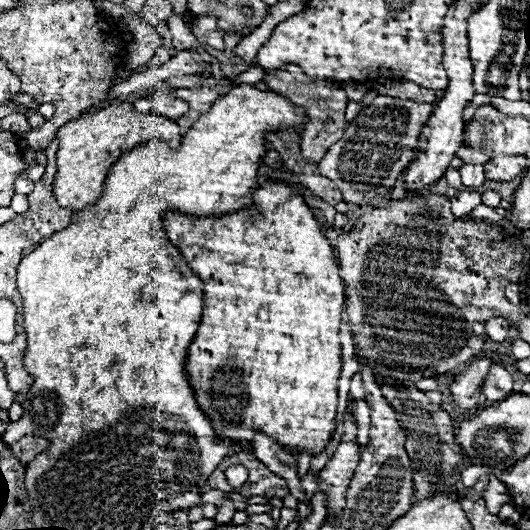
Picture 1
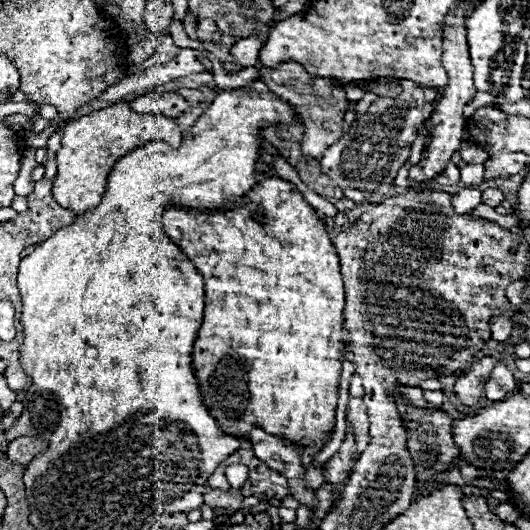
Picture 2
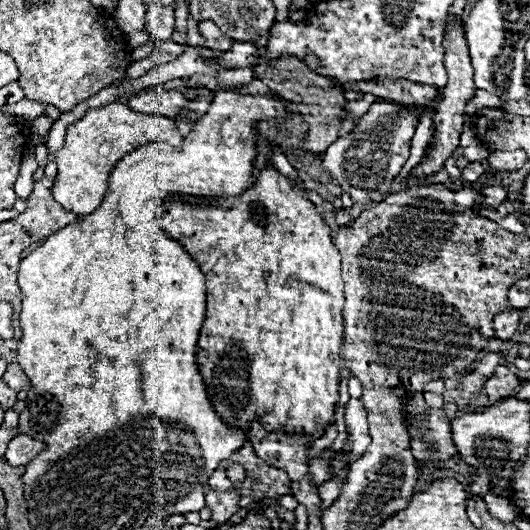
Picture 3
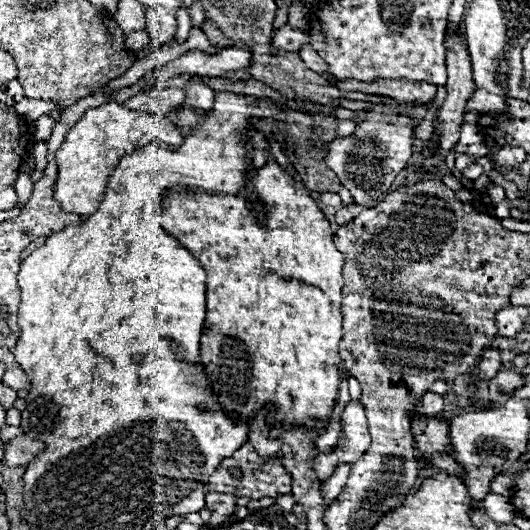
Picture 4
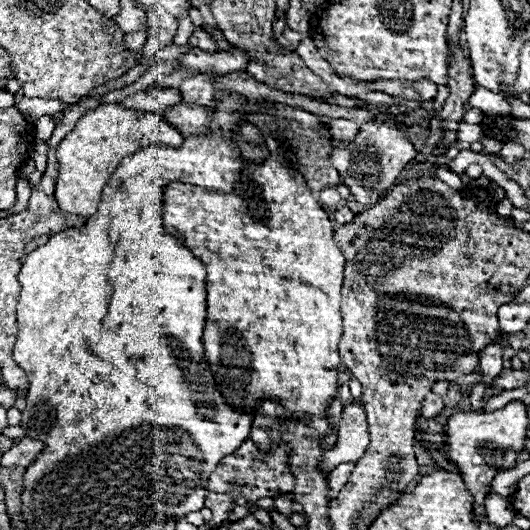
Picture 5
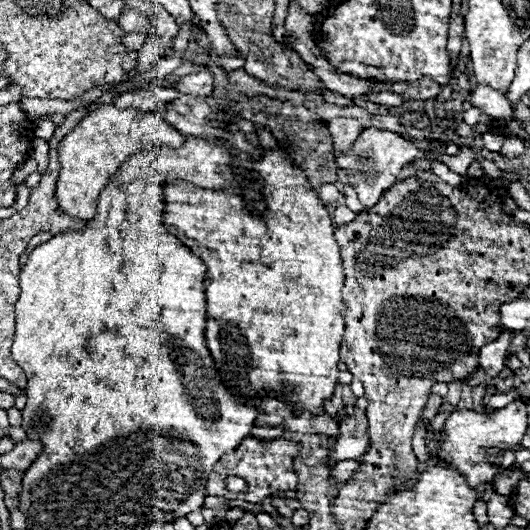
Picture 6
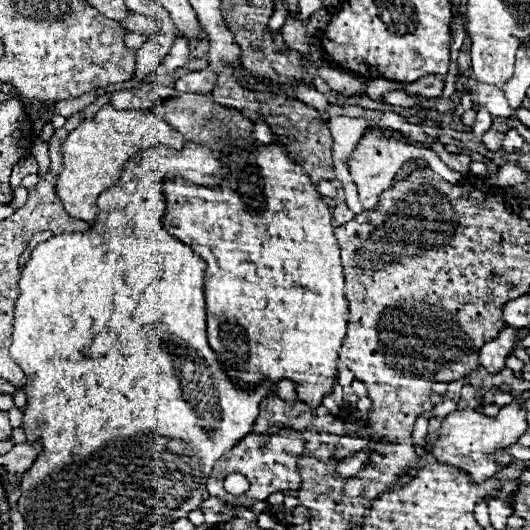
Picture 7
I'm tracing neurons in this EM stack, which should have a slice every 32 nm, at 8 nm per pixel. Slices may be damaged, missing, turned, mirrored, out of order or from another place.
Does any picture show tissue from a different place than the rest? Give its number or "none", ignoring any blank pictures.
none

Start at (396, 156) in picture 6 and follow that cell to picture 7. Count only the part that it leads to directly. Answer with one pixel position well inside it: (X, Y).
(379, 156)

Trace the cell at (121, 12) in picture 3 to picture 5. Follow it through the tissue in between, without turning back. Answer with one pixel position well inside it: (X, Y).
(131, 18)

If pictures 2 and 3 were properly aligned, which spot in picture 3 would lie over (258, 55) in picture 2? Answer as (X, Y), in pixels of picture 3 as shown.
(258, 55)

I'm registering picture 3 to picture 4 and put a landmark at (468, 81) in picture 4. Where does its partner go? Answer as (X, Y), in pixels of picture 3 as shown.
(468, 81)

